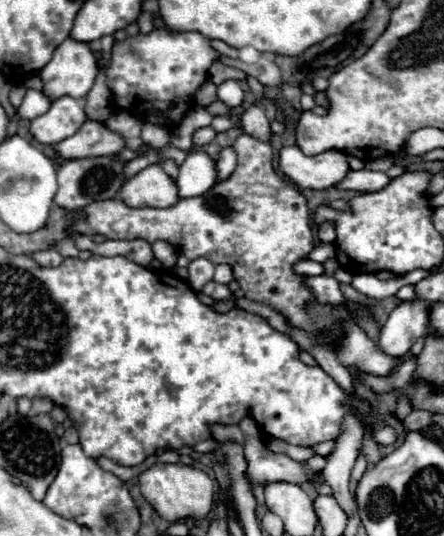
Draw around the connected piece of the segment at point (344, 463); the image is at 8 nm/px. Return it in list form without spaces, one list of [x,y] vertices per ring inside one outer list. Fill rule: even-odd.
[[[352,413],[344,419],[344,433],[336,439],[336,449],[328,455],[328,465],[322,469],[322,479],[332,487],[332,495],[348,517],[356,513],[356,501],[350,493],[350,473],[364,439],[364,427]]]

